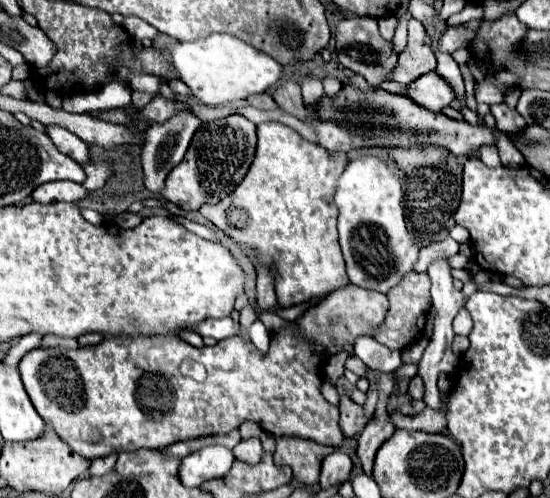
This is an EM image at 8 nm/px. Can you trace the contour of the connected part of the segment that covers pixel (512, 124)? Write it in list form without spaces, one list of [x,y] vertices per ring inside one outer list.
[[[494,104],[490,108],[492,108],[492,116],[496,118],[496,128],[500,132],[508,136],[516,136],[520,134],[520,130],[526,128],[524,118],[516,110],[510,110],[506,104]]]

